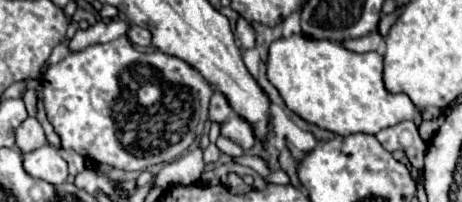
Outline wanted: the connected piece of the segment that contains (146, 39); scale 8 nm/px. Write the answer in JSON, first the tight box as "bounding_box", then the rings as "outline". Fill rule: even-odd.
{"bounding_box":[128,26,152,48],"outline":[[[130,26],[128,38],[130,38],[136,46],[140,46],[140,48],[148,48],[148,46],[152,44],[152,34],[150,34],[146,28],[142,28],[142,26]]]}

